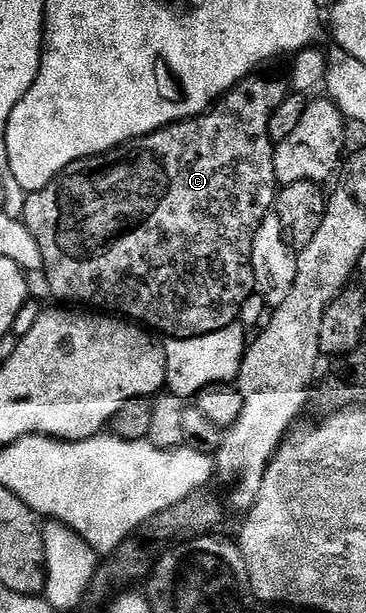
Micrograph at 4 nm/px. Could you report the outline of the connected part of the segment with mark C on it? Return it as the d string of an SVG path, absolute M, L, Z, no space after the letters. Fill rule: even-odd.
M250 76L242 82L235 83L226 94L214 101L210 109L204 114L198 114L196 118L172 122L162 130L134 138L132 142L108 150L106 154L96 154L93 158L80 158L66 170L61 171L57 177L52 178L43 189L26 197L29 199L25 202L23 221L31 236L35 236L35 241L39 243L39 252L43 252L47 284L51 284L52 297L61 301L58 303L108 312L134 324L144 323L150 331L158 335L165 334L166 339L198 338L204 334L219 332L240 319L243 300L247 300L255 293L253 275L255 232L259 232L259 224L263 224L263 220L270 217L279 193L279 183L273 163L275 144L269 135L271 116L275 108L279 108L279 104L283 104L283 100L291 92L288 81L280 82L277 78L257 77Z

